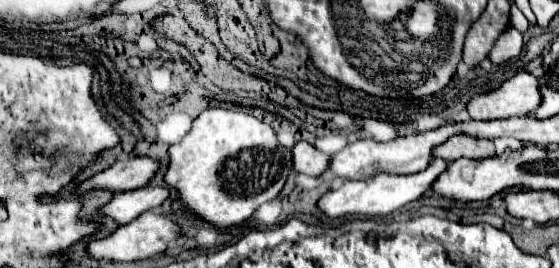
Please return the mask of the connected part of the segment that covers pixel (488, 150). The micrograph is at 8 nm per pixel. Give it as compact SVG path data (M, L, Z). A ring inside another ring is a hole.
M453 134L447 142L433 148L433 156L455 162L457 158L489 158L495 154L495 146L487 138L475 138L469 134Z

